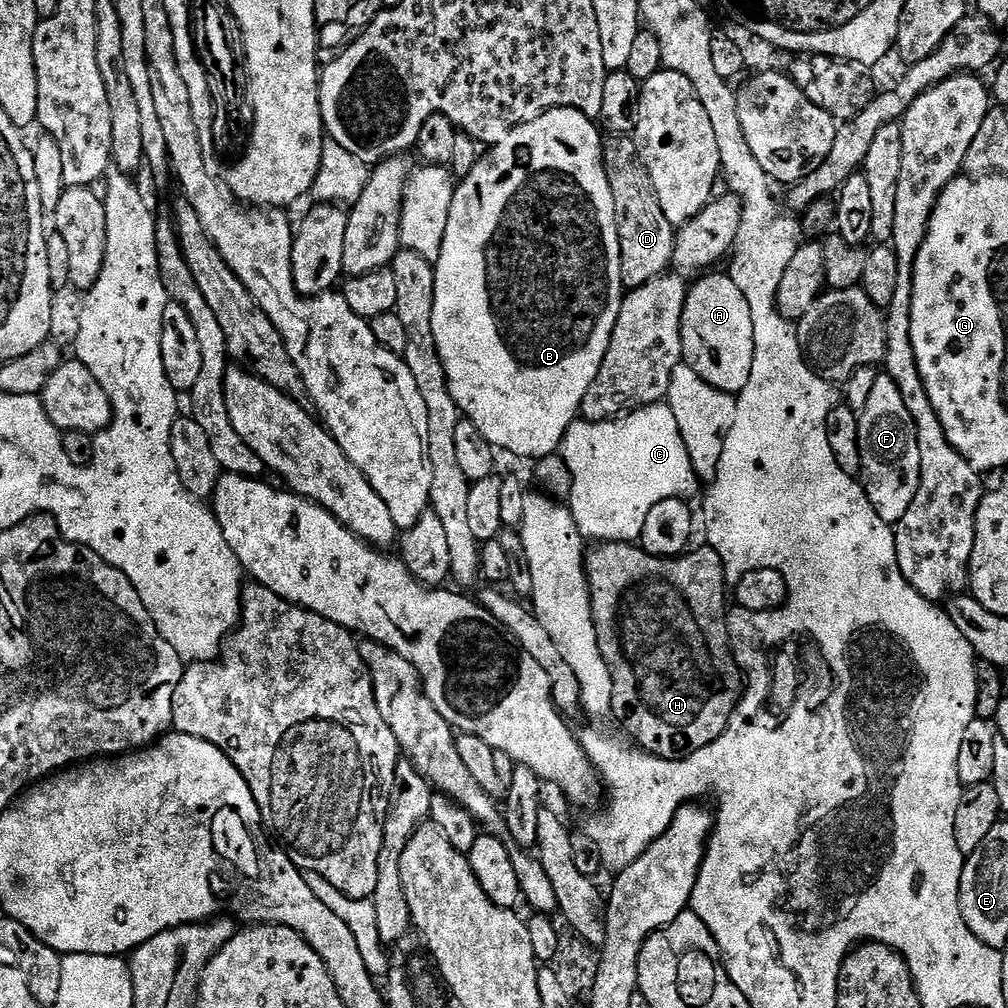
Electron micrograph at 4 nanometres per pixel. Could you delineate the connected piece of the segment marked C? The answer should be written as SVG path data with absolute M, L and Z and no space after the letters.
M667 402L627 412L614 420L594 422L577 418L566 430L558 452L569 467L572 479L566 504L572 509L574 522L588 542L631 544L639 541L642 526L646 526L646 518L658 502L666 502L666 498L692 498L702 488L702 481L695 474L686 443L678 430L678 418L674 418L674 410L670 410Z

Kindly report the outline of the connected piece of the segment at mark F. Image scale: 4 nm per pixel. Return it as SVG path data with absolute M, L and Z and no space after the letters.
M886 374L878 376L866 408L858 415L859 479L878 518L895 526L902 518L906 518L906 510L910 510L910 502L914 502L920 485L922 454L918 454L914 418L910 418L910 410L906 410L906 402L902 400L898 386L894 386L894 378Z

